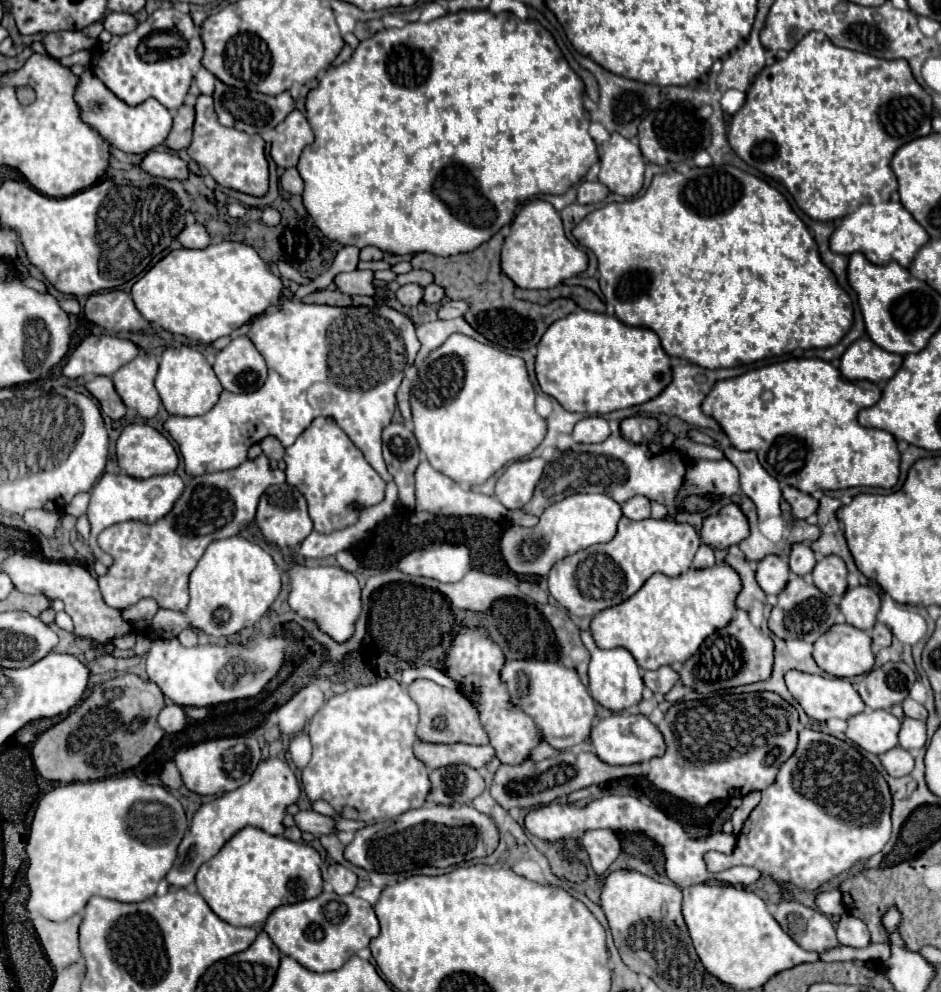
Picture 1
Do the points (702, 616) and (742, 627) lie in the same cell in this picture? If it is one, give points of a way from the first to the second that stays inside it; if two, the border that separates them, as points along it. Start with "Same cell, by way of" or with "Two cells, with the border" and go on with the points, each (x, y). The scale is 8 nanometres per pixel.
Two cells, with the border (680, 665), (697, 653), (702, 642), (708, 636), (711, 636), (719, 629), (725, 628), (725, 625), (728, 625), (733, 620), (737, 609)

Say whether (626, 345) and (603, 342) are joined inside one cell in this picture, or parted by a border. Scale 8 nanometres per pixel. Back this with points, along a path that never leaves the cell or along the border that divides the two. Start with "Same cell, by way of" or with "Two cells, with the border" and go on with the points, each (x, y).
Same cell, by way of (615, 343)

